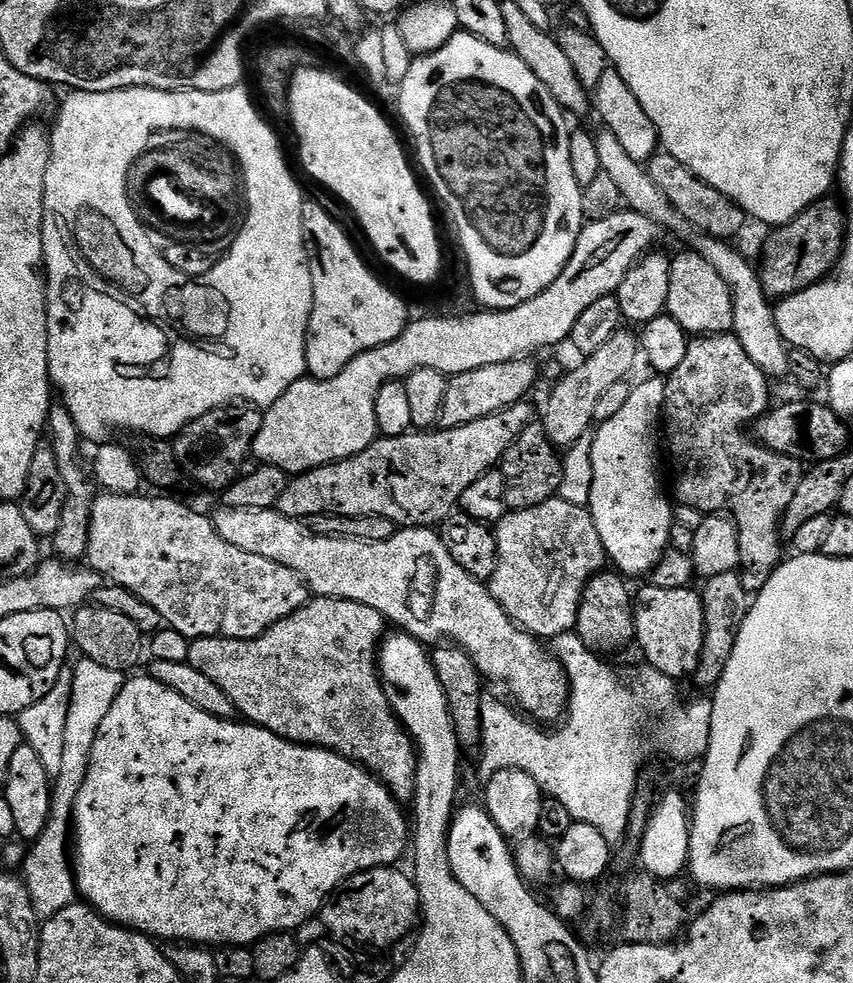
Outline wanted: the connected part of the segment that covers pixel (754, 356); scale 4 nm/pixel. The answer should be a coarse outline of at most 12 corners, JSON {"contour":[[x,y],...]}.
{"contour":[[595,133],[621,201],[673,232],[730,288],[732,332],[769,378],[790,348],[760,273],[729,241],[698,230],[614,134]]}

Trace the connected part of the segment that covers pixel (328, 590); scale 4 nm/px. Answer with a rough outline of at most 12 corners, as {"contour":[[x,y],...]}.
{"contour":[[221,507],[218,534],[309,593],[451,641],[521,713],[556,722],[568,675],[450,558],[439,531],[314,534]]}

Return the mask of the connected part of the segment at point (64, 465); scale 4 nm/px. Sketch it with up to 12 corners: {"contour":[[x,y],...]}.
{"contour":[[63,404],[48,409],[46,432],[66,488],[57,557],[80,562],[90,542],[94,499],[80,465],[82,437]]}

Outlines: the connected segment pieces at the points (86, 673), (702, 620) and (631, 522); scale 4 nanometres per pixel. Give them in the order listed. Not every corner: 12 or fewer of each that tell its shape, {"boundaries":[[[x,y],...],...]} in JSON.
{"boundaries":[[[74,664],[50,820],[22,867],[41,921],[77,903],[68,861],[94,738],[125,673]],[[695,587],[635,593],[652,672],[695,677],[706,638]],[[664,380],[592,436],[587,507],[604,555],[644,576],[670,547],[656,459]]]}

